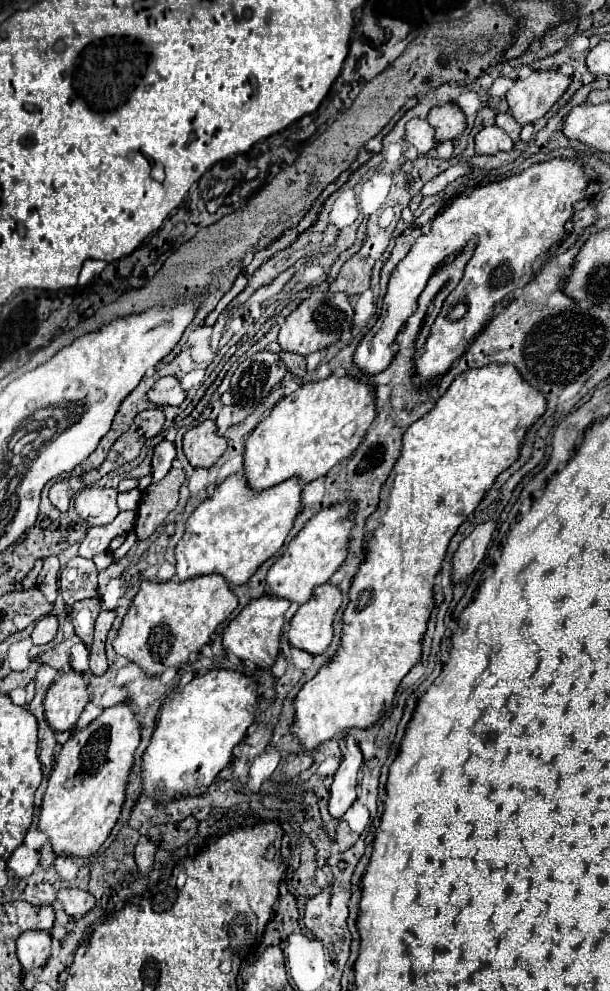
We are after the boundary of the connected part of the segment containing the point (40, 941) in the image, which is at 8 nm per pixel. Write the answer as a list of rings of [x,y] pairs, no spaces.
[[[24,932],[16,942],[16,956],[24,972],[38,972],[50,958],[50,934]]]

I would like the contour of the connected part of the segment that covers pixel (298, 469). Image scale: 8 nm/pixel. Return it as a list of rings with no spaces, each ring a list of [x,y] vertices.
[[[328,376],[318,382],[302,384],[294,394],[284,396],[270,412],[268,418],[264,418],[248,436],[244,444],[244,476],[252,490],[268,490],[282,480],[298,476],[302,484],[308,484],[312,480],[318,480],[326,476],[336,464],[340,464],[344,458],[348,458],[354,448],[360,444],[366,428],[376,418],[376,402],[372,390],[352,380],[350,376]]]

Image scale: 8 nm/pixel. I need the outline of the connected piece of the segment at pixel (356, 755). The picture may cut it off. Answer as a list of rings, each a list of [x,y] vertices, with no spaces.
[[[344,736],[340,740],[342,762],[338,772],[334,774],[334,782],[330,786],[330,814],[332,818],[342,818],[346,810],[356,800],[356,786],[358,786],[358,770],[362,766],[362,752],[352,736]]]

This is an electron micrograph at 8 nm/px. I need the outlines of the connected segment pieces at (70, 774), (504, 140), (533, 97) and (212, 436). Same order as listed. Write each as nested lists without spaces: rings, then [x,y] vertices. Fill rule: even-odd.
[[[126,702],[106,708],[86,730],[76,732],[58,754],[54,762],[54,770],[48,778],[48,788],[44,792],[38,830],[44,832],[52,844],[52,852],[58,856],[70,858],[90,858],[98,852],[102,842],[108,838],[112,826],[120,816],[120,808],[124,802],[126,780],[134,762],[134,750],[140,744],[140,722],[134,718],[132,708]]]
[[[498,126],[482,128],[476,134],[476,154],[478,156],[484,156],[484,154],[494,156],[496,152],[508,152],[508,150],[512,150],[512,146],[514,146],[512,140]]]
[[[532,72],[524,80],[516,80],[506,94],[510,114],[520,126],[542,118],[550,106],[566,92],[570,78],[560,72]]]
[[[206,420],[206,422],[190,428],[182,440],[184,454],[194,468],[214,466],[226,450],[224,444],[226,442],[222,436],[216,434],[216,424],[212,420]]]

